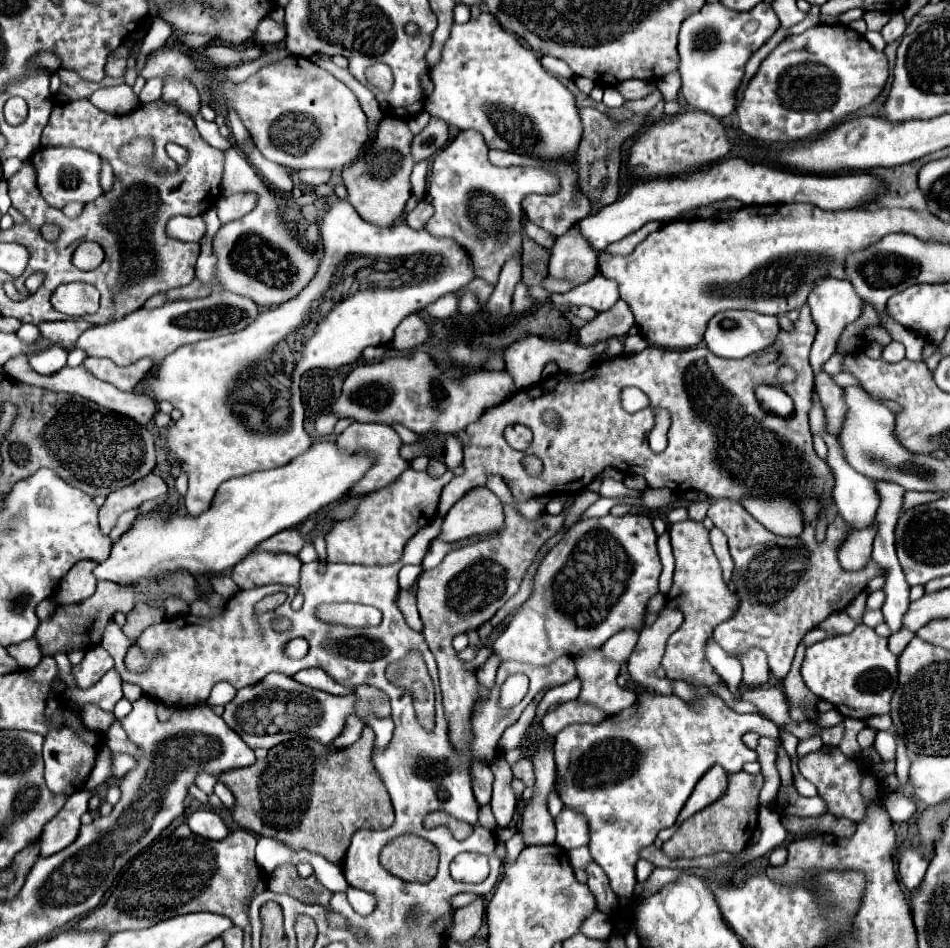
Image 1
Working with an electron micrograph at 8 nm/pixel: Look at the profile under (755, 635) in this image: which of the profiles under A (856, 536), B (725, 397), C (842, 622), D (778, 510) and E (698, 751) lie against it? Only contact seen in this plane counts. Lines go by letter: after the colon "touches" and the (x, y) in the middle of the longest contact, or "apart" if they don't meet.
A: touches (839, 561)
B: touches (729, 499)
C: touches (830, 614)
D: touches (766, 527)
E: apart

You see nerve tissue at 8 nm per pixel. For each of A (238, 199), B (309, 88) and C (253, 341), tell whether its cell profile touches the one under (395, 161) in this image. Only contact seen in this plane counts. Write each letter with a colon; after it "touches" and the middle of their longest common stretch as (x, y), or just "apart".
A: apart
B: touches (359, 155)
C: touches (367, 220)

